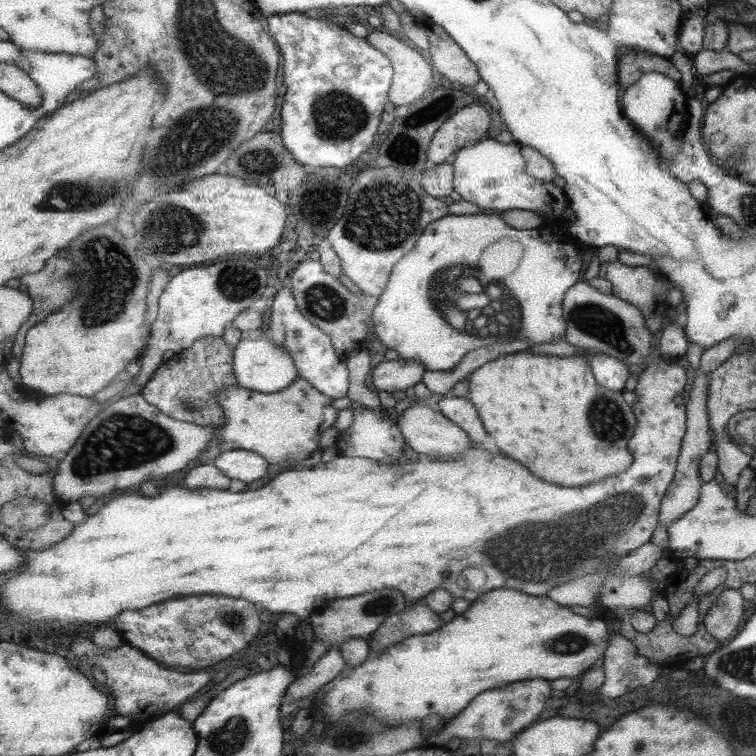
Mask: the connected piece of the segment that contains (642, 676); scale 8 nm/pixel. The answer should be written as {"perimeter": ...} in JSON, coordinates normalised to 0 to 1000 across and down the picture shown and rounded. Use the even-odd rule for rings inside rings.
{"perimeter":[[[806,840],[798,862],[799,901],[792,918],[815,922],[861,905],[874,890],[870,878],[860,877],[840,862],[840,856],[819,840]]]}

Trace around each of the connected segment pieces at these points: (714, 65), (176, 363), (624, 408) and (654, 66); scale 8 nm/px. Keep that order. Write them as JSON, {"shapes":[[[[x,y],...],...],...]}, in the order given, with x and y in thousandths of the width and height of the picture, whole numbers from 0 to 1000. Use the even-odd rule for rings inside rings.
{"shapes":[[[[929,63],[917,74],[915,83],[921,95],[929,101],[956,91],[987,98],[995,90],[991,83],[983,82],[963,66],[943,69]]],[[[270,444],[250,460],[213,476],[201,500],[184,516],[190,528],[206,536],[218,550],[250,557],[266,563],[291,566],[298,549],[288,533],[288,519],[312,509],[307,493],[308,459],[299,456],[294,446]]],[[[687,466],[649,476],[624,489],[618,500],[618,528],[636,545],[647,577],[663,598],[702,601],[718,587],[718,608],[689,608],[716,635],[771,643],[825,623],[836,612],[827,582],[835,579],[840,553],[819,517],[788,508],[783,488],[763,468],[755,474]],[[771,563],[782,574],[771,574]],[[771,619],[771,622],[766,622]]],[[[825,63],[815,71],[815,94],[823,119],[836,114],[854,95],[870,95],[888,106],[898,106],[898,94],[885,77],[835,63]]]]}

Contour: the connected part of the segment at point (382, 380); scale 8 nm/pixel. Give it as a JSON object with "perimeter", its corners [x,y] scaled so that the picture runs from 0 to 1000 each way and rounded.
{"perimeter":[[[501,475],[488,491],[491,513],[499,519],[522,519],[525,516],[542,517],[557,504],[561,487],[550,476],[505,476]]]}

